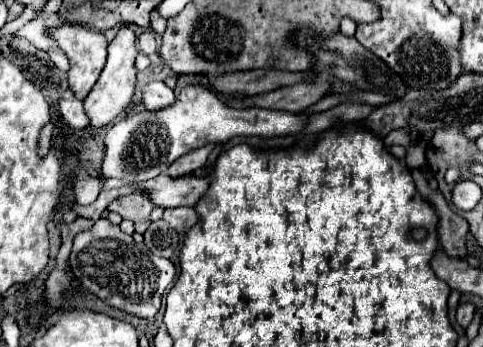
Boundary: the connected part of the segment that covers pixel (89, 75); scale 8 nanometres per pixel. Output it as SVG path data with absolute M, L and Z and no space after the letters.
M48 26L46 34L66 52L70 60L68 86L76 98L84 100L96 84L106 62L106 38L98 30L84 26Z

